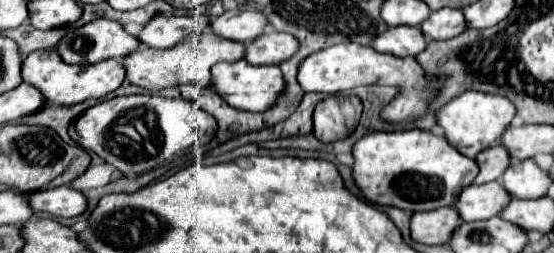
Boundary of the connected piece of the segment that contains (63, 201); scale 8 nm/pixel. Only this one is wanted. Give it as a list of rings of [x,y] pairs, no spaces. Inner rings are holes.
[[[58,186],[26,194],[34,214],[50,214],[58,218],[72,218],[84,212],[86,202],[82,194],[70,186]]]

